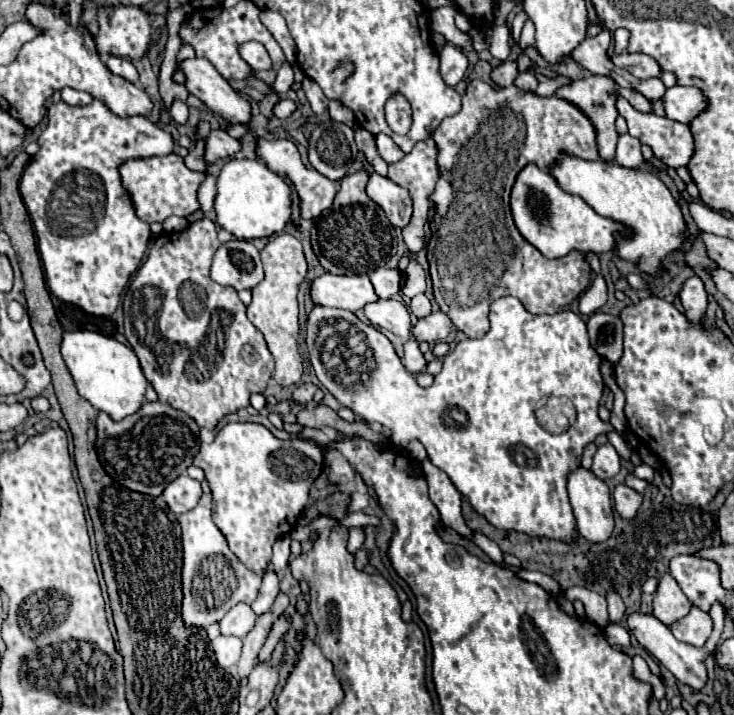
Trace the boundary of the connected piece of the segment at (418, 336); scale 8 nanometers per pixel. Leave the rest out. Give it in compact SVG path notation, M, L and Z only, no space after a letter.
M430 313L424 319L418 319L418 323L412 327L412 335L418 343L426 341L430 345L434 345L436 341L444 341L448 337L448 333L452 331L452 321L442 313Z

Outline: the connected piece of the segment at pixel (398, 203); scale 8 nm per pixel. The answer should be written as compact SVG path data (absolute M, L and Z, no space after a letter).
M370 173L366 193L378 207L384 209L386 217L394 227L408 225L408 219L412 215L412 199L408 191L396 185L390 177Z

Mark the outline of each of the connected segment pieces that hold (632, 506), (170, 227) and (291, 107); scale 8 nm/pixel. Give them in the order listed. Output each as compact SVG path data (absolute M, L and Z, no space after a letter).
M624 483L616 485L612 497L614 497L614 507L616 507L616 511L618 511L624 519L632 519L632 517L638 513L640 505L642 505L642 495L640 495L638 491L630 489L630 487L624 485Z
M170 217L164 223L164 231L166 232L180 232L188 227L188 221L184 217Z
M280 99L277 101L273 113L280 119L286 119L296 110L296 104L291 99Z

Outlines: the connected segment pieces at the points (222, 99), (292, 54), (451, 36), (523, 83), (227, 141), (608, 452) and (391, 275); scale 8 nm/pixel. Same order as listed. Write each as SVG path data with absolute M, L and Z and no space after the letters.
M194 57L180 61L180 71L184 73L188 93L196 95L212 111L220 113L228 123L248 123L250 105L244 101L228 81L212 67L208 59Z
M262 9L260 11L260 21L266 25L266 29L274 35L274 39L278 41L278 45L282 47L284 55L288 61L294 61L296 59L296 45L288 33L288 27L286 27L286 21L280 13L274 13L270 9Z
M440 7L434 9L432 15L432 29L442 33L446 37L446 41L450 41L456 47L464 47L464 49L472 49L470 47L470 39L466 33L462 33L456 25L454 25L454 9L452 7Z
M524 71L524 73L520 73L518 77L516 77L516 81L514 81L514 85L518 85L522 91L536 91L536 87L538 87L538 81L528 73L528 71Z
M214 129L204 147L204 161L206 165L212 165L222 157L236 155L240 149L242 149L242 143L238 139L232 139L224 129Z
M610 443L598 447L592 463L592 473L606 481L616 477L618 471L620 471L620 455L616 453L616 449Z
M376 269L372 275L370 275L370 281L374 285L374 291L380 299L390 299L394 297L398 291L400 291L400 281L402 281L402 275L400 271L394 271L394 269Z

